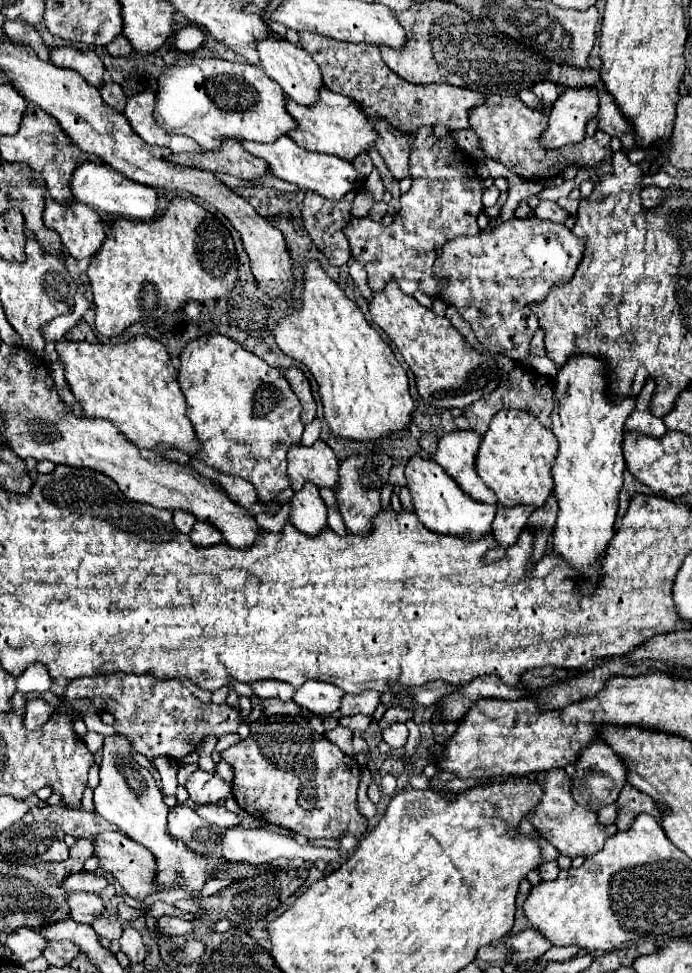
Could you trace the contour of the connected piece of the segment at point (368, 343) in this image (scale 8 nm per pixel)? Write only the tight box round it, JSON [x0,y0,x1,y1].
[277,260,413,440]

